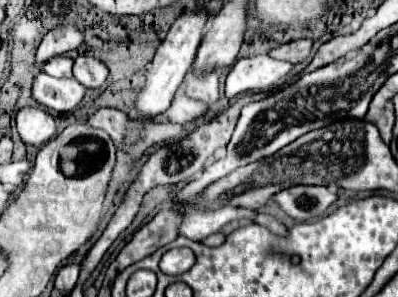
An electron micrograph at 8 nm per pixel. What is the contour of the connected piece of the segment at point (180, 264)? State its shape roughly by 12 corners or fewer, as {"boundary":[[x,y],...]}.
{"boundary":[[174,248],[162,256],[160,270],[178,276],[192,268],[190,248]]}

